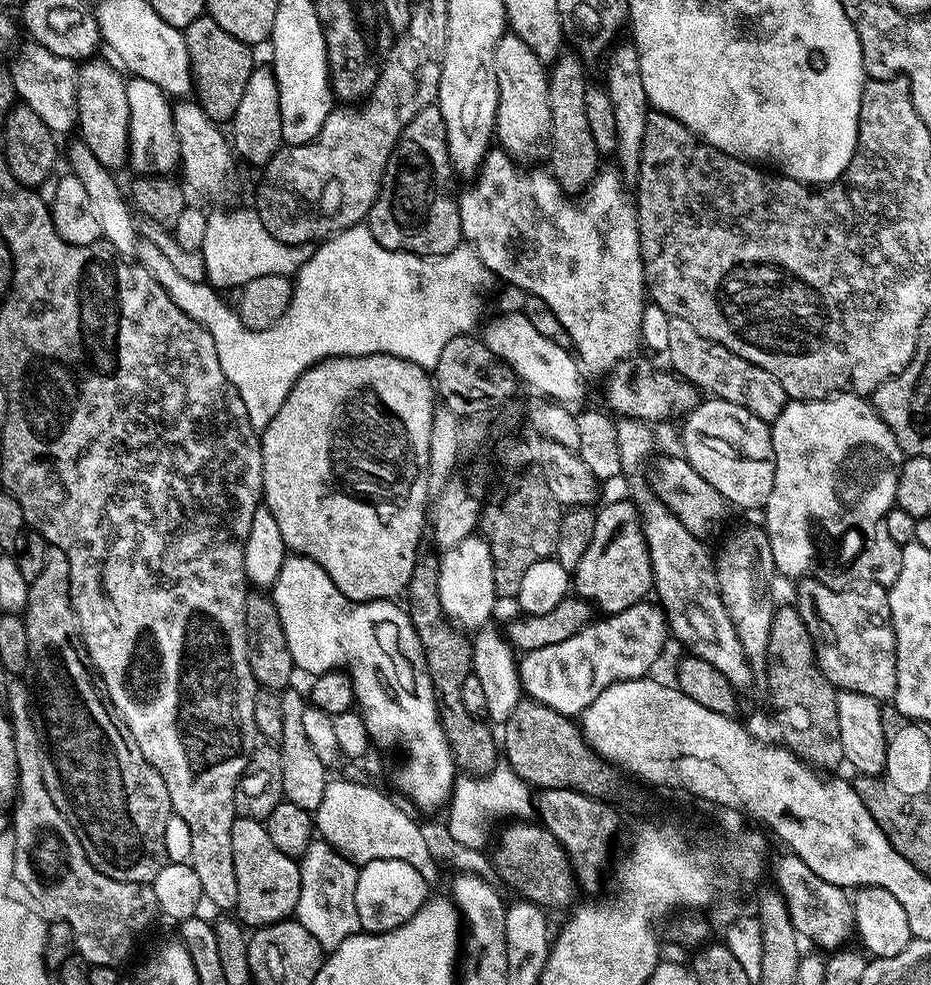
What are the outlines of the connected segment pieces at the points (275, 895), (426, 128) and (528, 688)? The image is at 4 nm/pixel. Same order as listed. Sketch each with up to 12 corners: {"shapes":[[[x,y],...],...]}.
{"shapes":[[[261,821],[230,830],[235,919],[263,928],[295,913],[300,866]],[[446,122],[402,130],[366,226],[386,250],[461,247]],[[643,600],[527,651],[521,689],[566,717],[645,677],[669,639]]]}

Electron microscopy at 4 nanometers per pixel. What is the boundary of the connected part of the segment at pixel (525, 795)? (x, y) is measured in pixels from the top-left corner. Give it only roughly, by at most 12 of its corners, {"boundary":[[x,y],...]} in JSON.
{"boundary":[[507,763],[455,781],[446,825],[483,849],[480,812],[524,818],[533,789]]}

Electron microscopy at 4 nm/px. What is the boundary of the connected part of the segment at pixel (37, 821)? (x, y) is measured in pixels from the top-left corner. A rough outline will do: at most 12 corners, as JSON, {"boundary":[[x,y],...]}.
{"boundary":[[9,680],[18,753],[15,883],[70,922],[89,965],[123,965],[158,917],[151,884],[90,862],[46,790],[28,688]]}

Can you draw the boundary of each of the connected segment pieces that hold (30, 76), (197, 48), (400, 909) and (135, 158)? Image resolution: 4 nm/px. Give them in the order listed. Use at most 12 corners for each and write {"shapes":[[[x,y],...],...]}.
{"shapes":[[[39,42],[10,66],[54,134],[78,122],[77,65]],[[207,14],[183,29],[194,96],[231,121],[253,49]],[[405,860],[356,873],[354,906],[365,933],[392,932],[429,896]],[[125,83],[128,164],[167,177],[180,163],[172,104],[154,84]]]}

